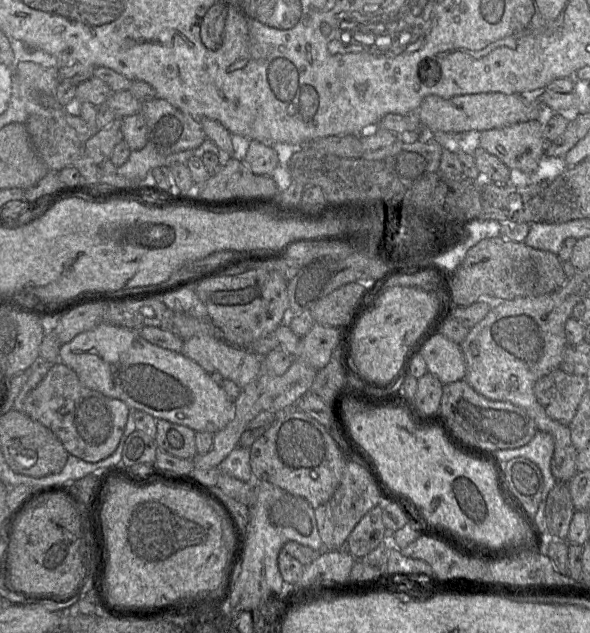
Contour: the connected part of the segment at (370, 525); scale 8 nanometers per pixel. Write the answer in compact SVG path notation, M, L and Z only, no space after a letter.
M381 503L369 510L347 538L350 554L359 559L374 550L384 538Z

